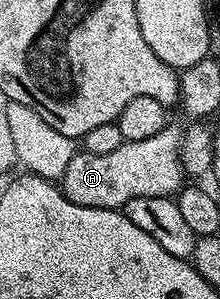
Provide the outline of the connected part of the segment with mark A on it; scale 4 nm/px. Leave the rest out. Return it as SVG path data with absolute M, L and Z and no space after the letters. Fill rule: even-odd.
M159 137L141 139L140 141L124 141L117 151L110 155L93 155L77 151L65 167L61 178L61 188L64 197L68 197L74 205L93 207L94 209L122 210L129 199L137 199L141 195L157 195L158 197L174 198L185 184L183 164L179 158L179 141L163 141Z

